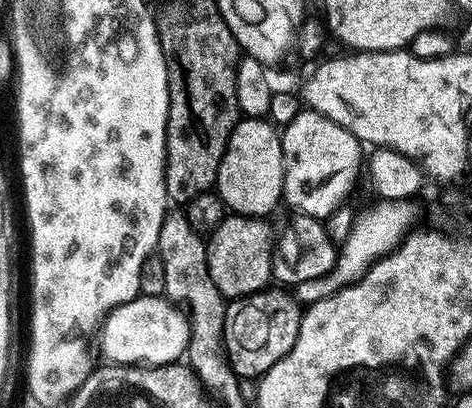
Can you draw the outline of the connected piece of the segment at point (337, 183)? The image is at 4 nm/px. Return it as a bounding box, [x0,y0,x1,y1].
[281,109,364,220]

